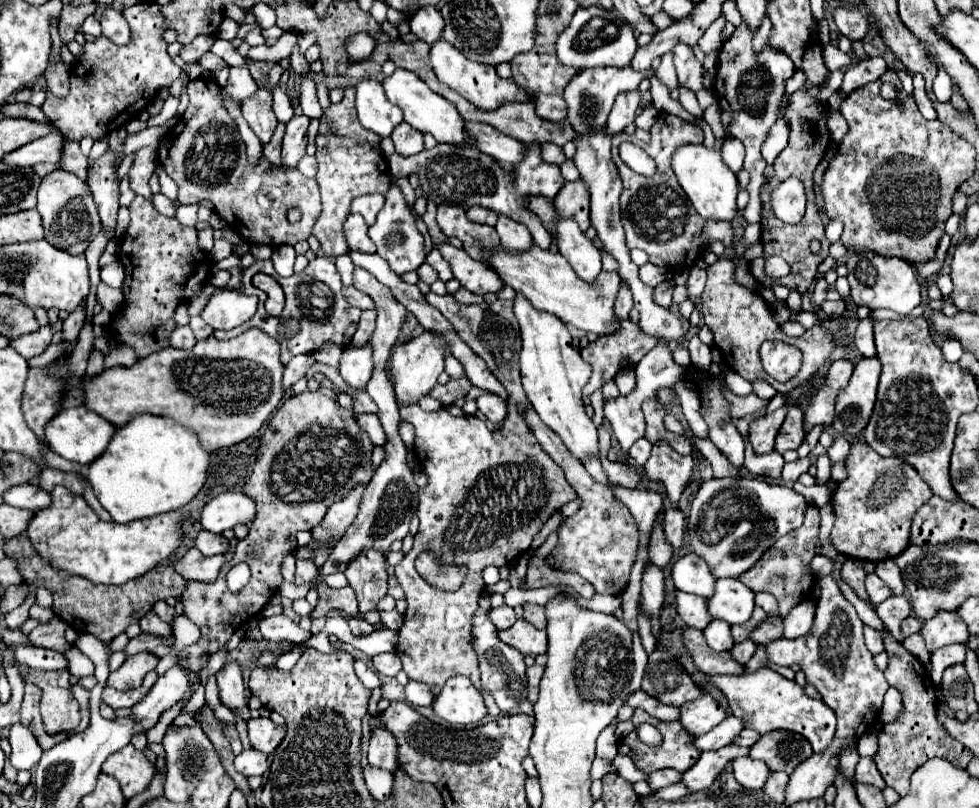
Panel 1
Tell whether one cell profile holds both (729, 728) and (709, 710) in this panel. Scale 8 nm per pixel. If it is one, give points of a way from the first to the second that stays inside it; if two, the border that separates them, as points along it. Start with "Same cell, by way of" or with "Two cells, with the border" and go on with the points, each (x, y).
Two cells, with the border (693, 738), (711, 731), (713, 727), (724, 721), (728, 714)

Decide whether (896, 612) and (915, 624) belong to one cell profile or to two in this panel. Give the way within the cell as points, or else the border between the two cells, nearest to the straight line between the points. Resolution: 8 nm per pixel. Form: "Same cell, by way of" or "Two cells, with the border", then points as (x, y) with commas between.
Two cells, with the border (904, 638), (902, 636), (900, 626), (901, 623), (907, 617), (909, 617), (909, 615), (912, 614)

